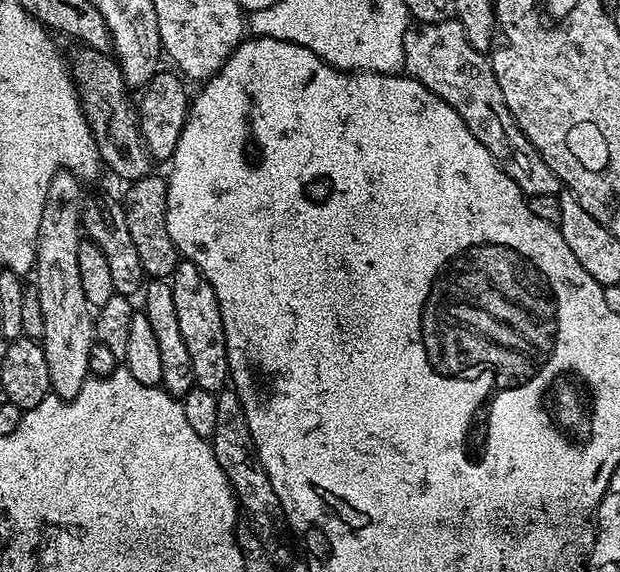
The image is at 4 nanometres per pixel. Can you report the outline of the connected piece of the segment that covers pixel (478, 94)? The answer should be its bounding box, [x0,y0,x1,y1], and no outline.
[403,20,561,196]

